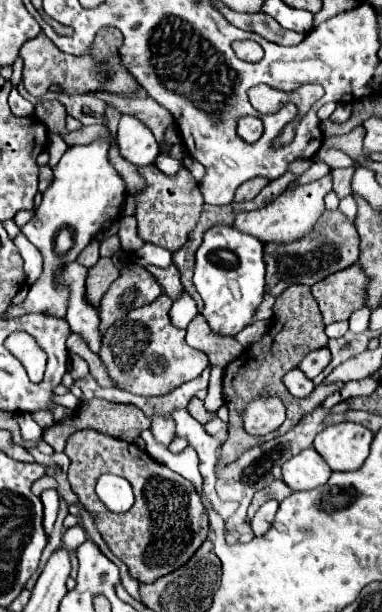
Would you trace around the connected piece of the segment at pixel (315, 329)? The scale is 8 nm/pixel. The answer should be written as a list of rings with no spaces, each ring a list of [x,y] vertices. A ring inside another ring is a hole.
[[[294,284],[292,288],[284,290],[276,298],[276,304],[274,304],[272,312],[274,312],[274,316],[272,316],[274,322],[270,324],[270,328],[264,334],[264,338],[260,338],[258,342],[252,342],[234,362],[230,362],[224,368],[224,402],[226,402],[228,412],[230,412],[230,420],[228,420],[228,440],[220,448],[220,464],[230,464],[240,454],[244,454],[248,448],[264,444],[272,436],[286,434],[290,428],[294,428],[294,424],[300,422],[300,418],[304,414],[308,414],[314,408],[318,408],[330,394],[338,392],[344,386],[344,382],[322,384],[308,398],[294,398],[290,392],[286,392],[286,388],[282,384],[282,376],[286,372],[290,372],[292,368],[296,368],[300,364],[300,360],[308,352],[326,346],[328,344],[328,336],[324,334],[322,314],[318,310],[318,304],[316,304],[316,300],[314,300],[314,296],[312,296],[308,286]],[[260,396],[278,396],[280,400],[284,400],[288,418],[274,434],[268,434],[268,436],[248,436],[244,432],[244,428],[242,428],[242,416],[240,414],[242,414],[242,410],[244,410],[244,406],[248,402],[252,402],[252,400],[256,400]]]

